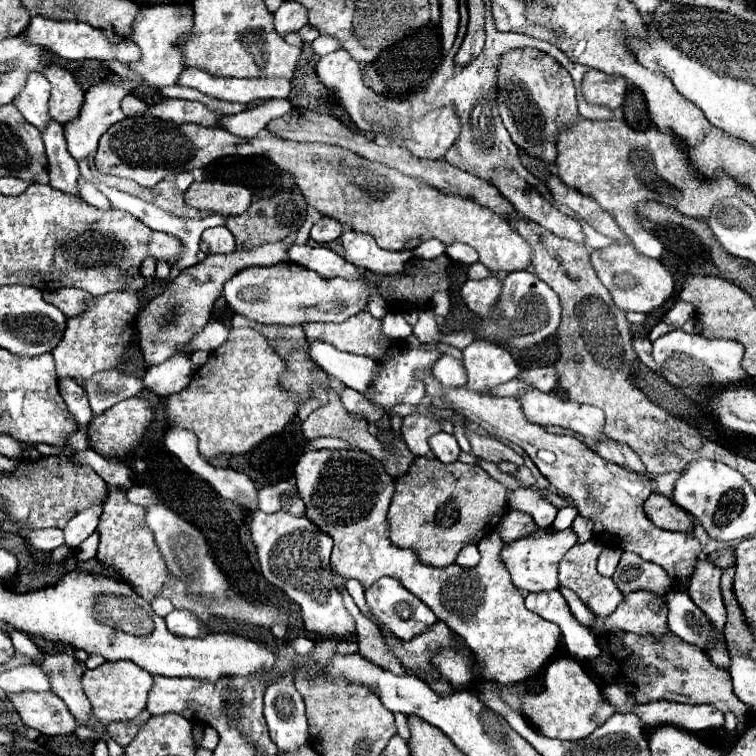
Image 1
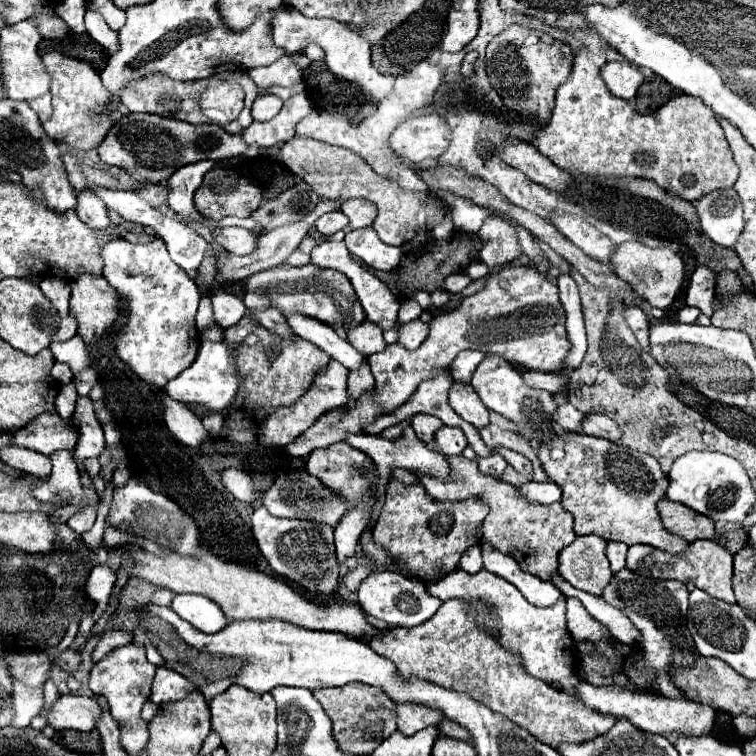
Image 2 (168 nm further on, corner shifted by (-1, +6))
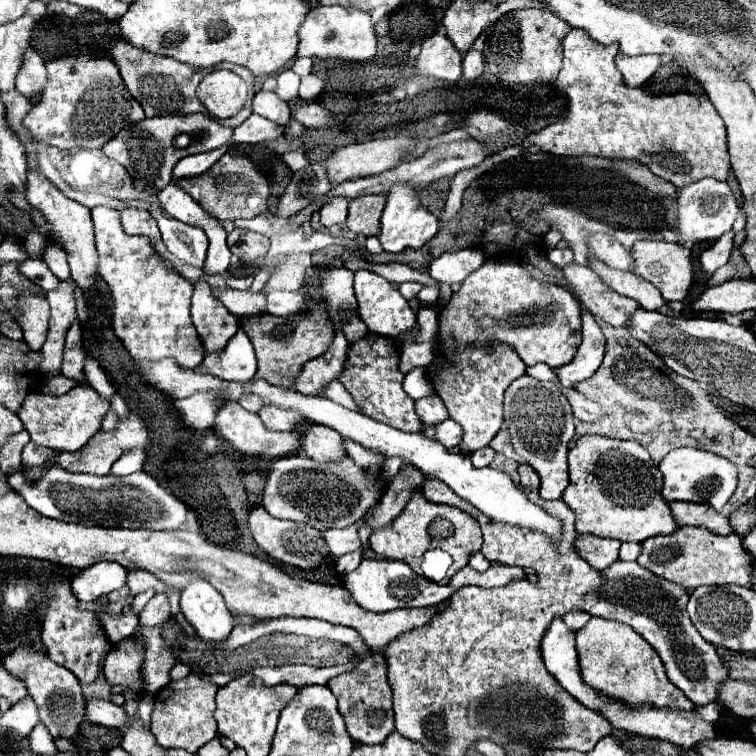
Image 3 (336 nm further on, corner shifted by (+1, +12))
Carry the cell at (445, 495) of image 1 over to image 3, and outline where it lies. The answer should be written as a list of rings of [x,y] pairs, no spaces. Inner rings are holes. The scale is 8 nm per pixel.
[[[421,490],[413,492],[409,504],[391,524],[383,528],[375,528],[375,532],[369,536],[369,546],[377,556],[387,558],[387,560],[401,560],[409,564],[417,574],[421,574],[421,560],[427,550],[441,548],[449,552],[453,558],[451,574],[455,574],[457,570],[467,566],[469,556],[481,548],[481,542],[483,540],[481,540],[479,522],[473,516],[469,516],[467,512],[455,506],[429,502]]]

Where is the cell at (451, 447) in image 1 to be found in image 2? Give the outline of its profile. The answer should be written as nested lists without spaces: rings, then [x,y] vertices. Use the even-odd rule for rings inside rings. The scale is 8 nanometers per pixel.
[[[451,426],[439,428],[435,432],[435,442],[437,442],[437,448],[445,456],[459,456],[467,446],[467,438],[465,438],[463,430],[461,428],[451,428]]]

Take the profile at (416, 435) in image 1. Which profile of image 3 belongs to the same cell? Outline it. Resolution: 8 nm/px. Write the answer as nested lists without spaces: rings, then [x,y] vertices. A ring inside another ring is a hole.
[[[431,394],[431,396],[427,396],[427,398],[417,400],[417,402],[415,402],[415,412],[417,412],[419,420],[421,420],[425,426],[429,426],[429,424],[435,426],[435,424],[439,424],[439,422],[443,422],[443,420],[449,418],[447,408],[445,408],[443,400],[441,400],[437,394]]]

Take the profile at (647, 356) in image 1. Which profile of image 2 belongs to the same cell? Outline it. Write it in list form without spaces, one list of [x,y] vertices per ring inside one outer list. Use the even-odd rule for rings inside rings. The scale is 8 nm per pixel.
[[[625,306],[623,318],[629,324],[629,328],[635,332],[641,348],[649,350],[649,322],[647,322],[645,312],[639,306]]]

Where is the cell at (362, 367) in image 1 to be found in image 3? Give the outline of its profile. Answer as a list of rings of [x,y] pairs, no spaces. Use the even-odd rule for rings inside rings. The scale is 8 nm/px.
[[[271,292],[267,294],[267,310],[273,316],[295,316],[307,312],[307,298],[303,292]]]

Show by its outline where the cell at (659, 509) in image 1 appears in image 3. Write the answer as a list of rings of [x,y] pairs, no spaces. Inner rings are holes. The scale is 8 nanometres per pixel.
[[[669,502],[671,514],[679,526],[699,526],[707,528],[715,534],[731,534],[733,528],[729,518],[721,512],[715,512],[707,504],[693,504],[693,502]]]

